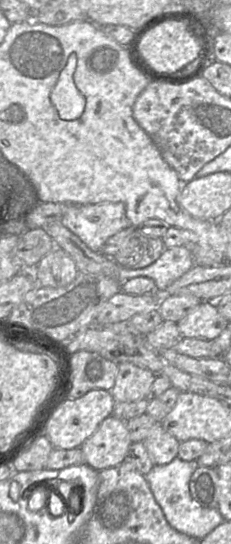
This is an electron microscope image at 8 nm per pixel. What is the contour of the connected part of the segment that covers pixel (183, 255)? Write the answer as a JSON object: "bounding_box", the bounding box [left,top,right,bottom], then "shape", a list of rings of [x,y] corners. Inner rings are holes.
{"bounding_box":[119,246,194,293],"shape":[[[186,246],[165,248],[162,255],[151,265],[141,269],[119,267],[119,281],[131,278],[147,277],[156,285],[156,292],[161,293],[174,281],[182,277],[194,266],[190,249]]]}

